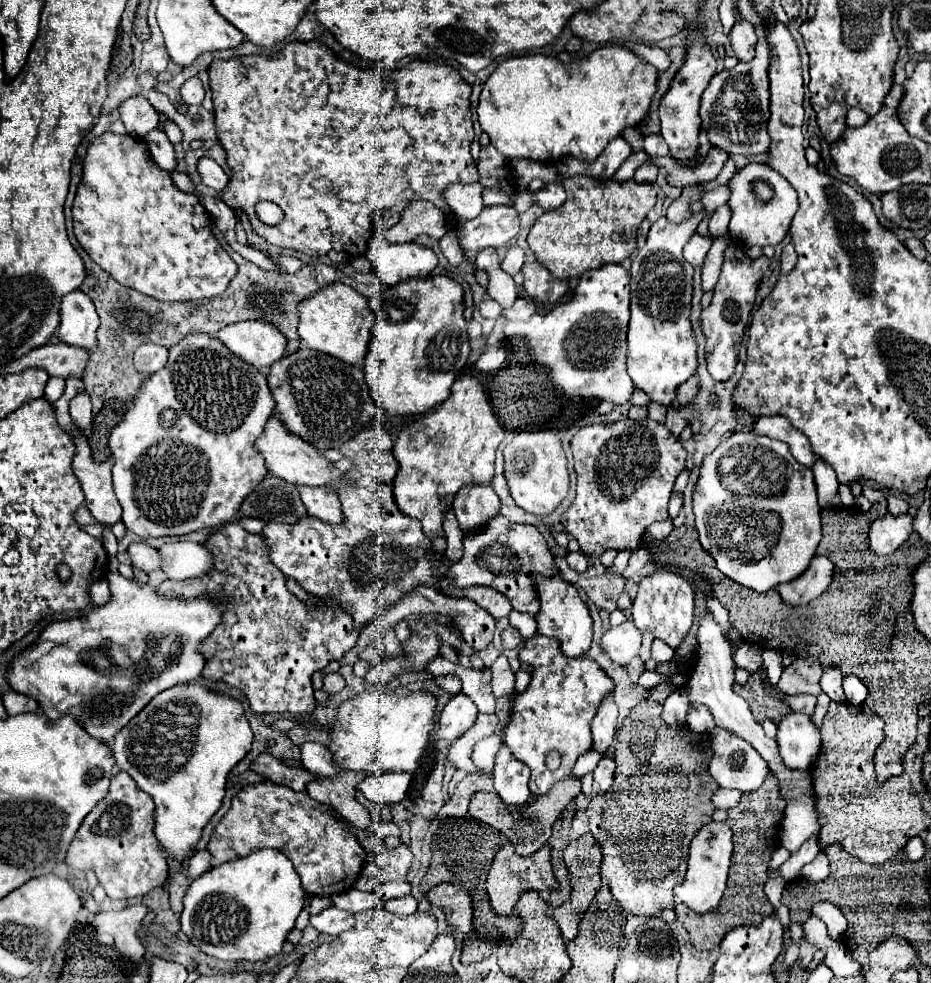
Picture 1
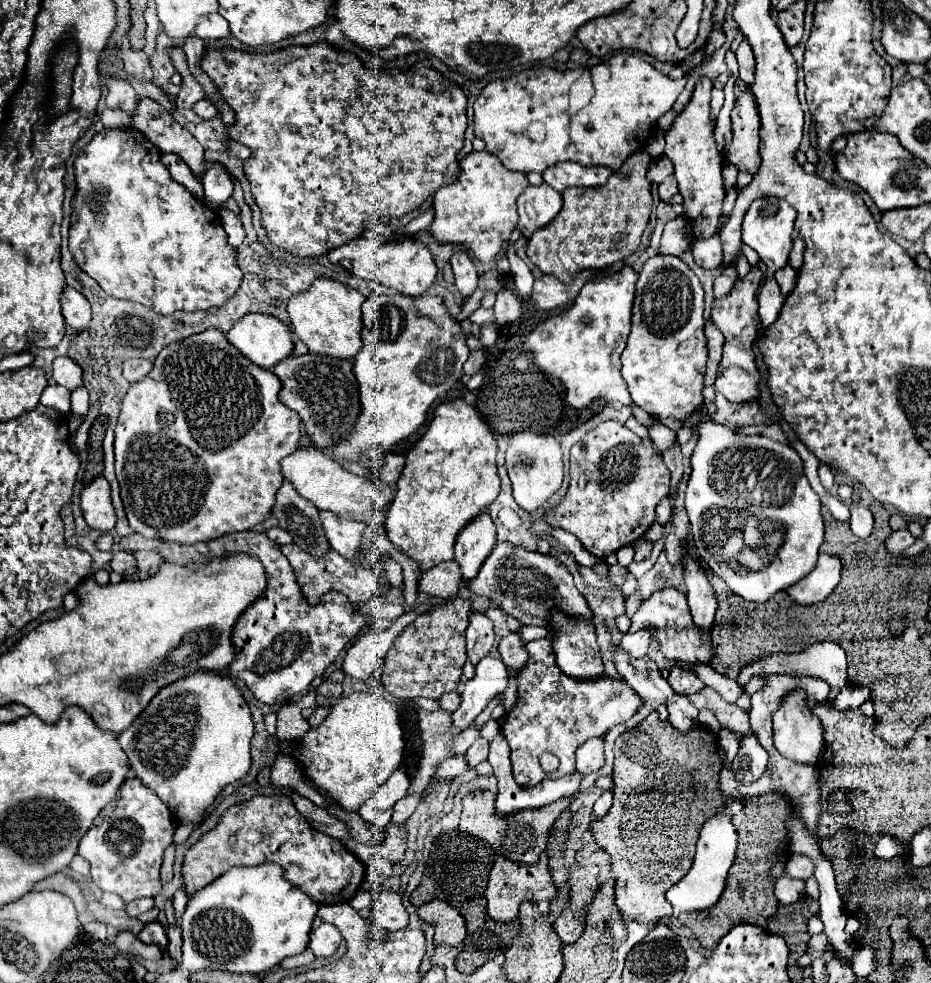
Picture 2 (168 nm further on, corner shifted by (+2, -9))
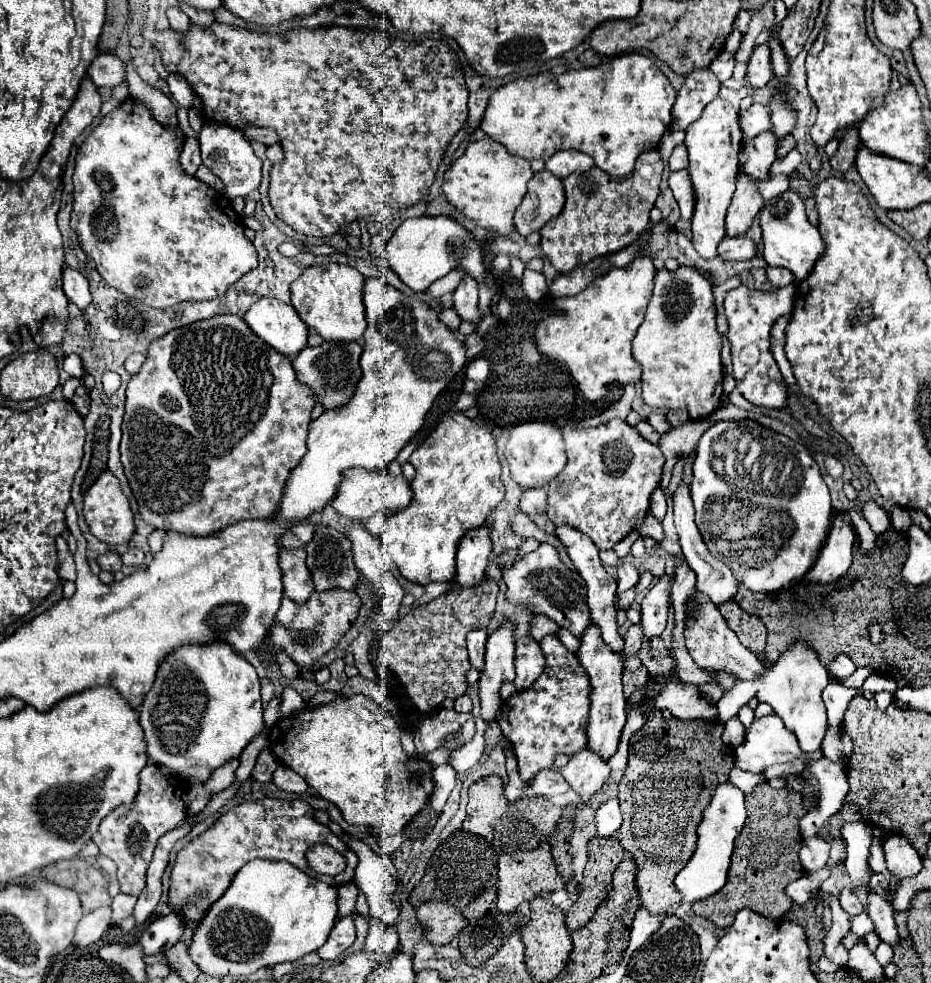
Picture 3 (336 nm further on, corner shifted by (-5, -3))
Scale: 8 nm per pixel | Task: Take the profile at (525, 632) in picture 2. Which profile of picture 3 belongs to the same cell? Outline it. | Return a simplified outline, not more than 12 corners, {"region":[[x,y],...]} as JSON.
{"region":[[561,628],[557,638],[571,652],[577,652],[581,640],[573,636],[569,630]]}

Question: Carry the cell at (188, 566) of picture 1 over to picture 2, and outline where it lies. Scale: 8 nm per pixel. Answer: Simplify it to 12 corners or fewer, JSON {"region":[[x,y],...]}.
{"region":[[136,552],[140,570],[156,572],[166,562],[158,552]]}

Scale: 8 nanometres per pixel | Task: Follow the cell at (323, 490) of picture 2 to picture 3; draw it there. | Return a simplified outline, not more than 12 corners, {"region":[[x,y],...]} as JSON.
{"region":[[385,468],[347,470],[331,506],[353,520],[391,516],[411,482]]}

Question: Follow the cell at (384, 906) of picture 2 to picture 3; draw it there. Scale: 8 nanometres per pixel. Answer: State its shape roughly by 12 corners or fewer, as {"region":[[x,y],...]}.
{"region":[[329,828],[359,858],[353,882],[367,894],[371,914],[393,926],[395,882],[385,856]]}

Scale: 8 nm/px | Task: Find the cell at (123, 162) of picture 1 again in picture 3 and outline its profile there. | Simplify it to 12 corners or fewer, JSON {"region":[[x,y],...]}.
{"region":[[125,100],[77,150],[71,228],[153,308],[257,268],[185,134]]}

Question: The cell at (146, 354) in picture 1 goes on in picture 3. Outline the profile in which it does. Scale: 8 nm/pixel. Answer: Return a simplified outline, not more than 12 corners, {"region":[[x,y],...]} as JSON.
{"region":[[131,354],[125,360],[125,370],[137,374],[145,354]]}

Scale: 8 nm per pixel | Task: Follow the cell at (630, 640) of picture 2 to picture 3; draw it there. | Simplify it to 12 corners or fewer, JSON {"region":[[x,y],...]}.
{"region":[[663,574],[641,602],[643,630],[661,636],[669,616],[669,586]]}

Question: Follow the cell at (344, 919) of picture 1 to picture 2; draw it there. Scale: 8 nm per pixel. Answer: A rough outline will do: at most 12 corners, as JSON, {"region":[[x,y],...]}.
{"region":[[320,924],[310,934],[316,956],[332,956],[340,944],[340,930]]}

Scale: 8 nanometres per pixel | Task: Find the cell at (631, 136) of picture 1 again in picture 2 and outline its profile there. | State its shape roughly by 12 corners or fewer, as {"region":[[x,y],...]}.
{"region":[[632,152],[604,186],[566,188],[526,246],[570,284],[638,250],[652,158]]}

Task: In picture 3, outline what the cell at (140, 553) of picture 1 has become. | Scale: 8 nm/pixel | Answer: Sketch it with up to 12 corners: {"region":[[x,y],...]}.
{"region":[[105,552],[97,558],[101,570],[117,572],[123,566],[121,556]]}

